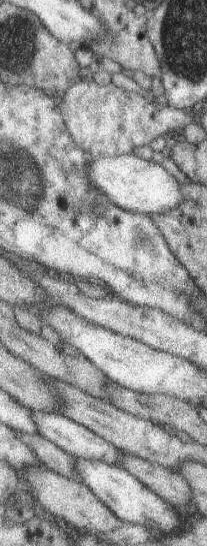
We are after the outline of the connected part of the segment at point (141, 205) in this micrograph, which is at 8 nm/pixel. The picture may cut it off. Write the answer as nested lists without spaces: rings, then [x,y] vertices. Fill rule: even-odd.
[[[138,155],[98,157],[90,169],[90,179],[100,187],[105,197],[110,197],[124,209],[162,215],[178,209],[184,203],[184,185],[161,163]]]

